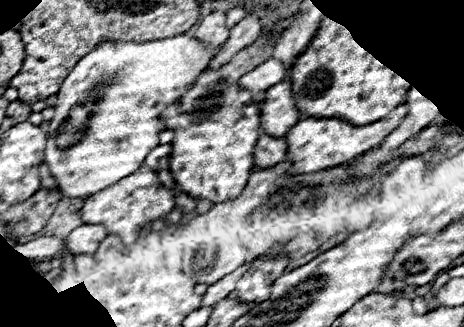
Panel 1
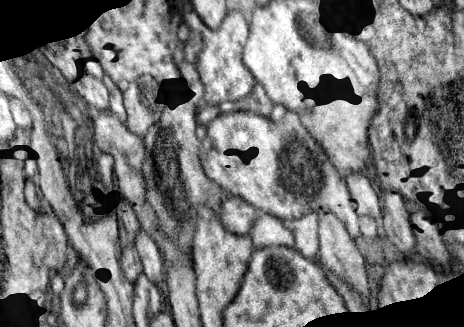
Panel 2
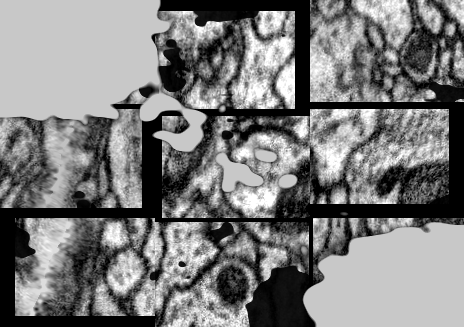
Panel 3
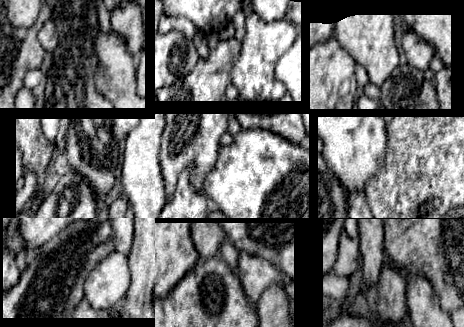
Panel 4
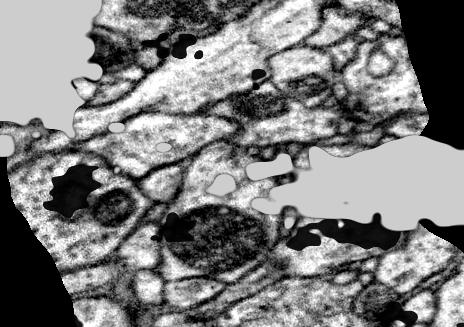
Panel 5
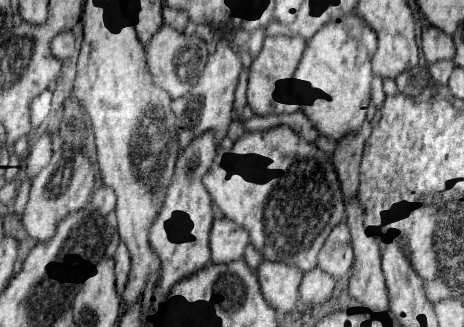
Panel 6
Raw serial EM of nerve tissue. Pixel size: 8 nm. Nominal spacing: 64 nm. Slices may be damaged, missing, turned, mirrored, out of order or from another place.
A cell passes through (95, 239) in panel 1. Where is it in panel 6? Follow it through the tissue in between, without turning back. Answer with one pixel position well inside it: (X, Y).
(288, 0)

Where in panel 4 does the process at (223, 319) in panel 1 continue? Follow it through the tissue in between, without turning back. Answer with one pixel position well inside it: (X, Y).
(127, 19)

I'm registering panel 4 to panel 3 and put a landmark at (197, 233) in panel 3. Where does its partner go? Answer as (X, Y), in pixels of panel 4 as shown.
(176, 230)

